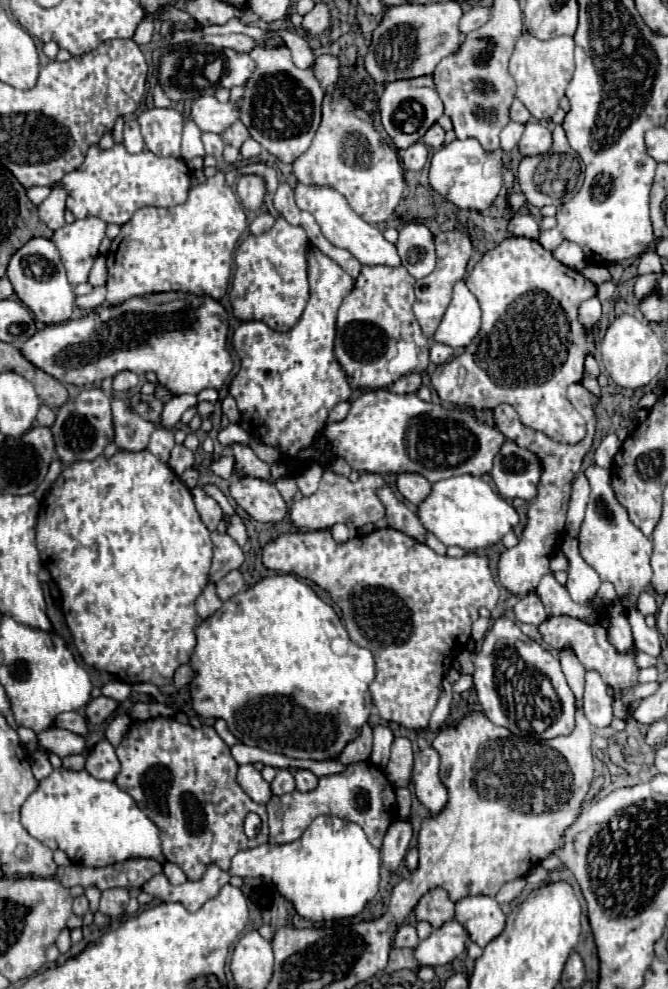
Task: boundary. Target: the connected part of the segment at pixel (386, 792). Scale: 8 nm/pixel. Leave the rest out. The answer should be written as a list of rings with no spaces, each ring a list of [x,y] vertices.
[[[371,761],[355,763],[343,769],[341,773],[335,775],[325,775],[319,779],[319,785],[311,793],[291,793],[293,801],[287,805],[287,795],[273,795],[271,801],[267,803],[267,813],[269,813],[269,843],[291,843],[297,841],[303,831],[309,827],[309,823],[317,815],[337,815],[341,819],[359,823],[373,847],[381,847],[383,837],[387,827],[395,819],[395,789],[387,781],[385,773],[371,765]]]

